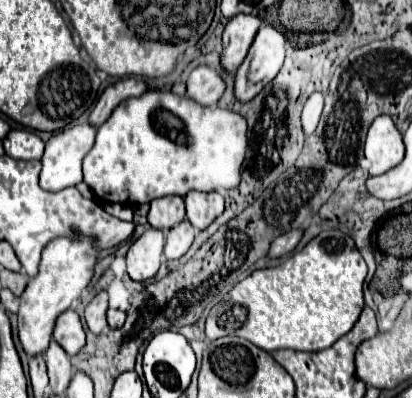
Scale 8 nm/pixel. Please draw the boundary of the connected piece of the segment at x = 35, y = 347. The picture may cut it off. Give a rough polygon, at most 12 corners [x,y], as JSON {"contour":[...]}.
{"contour":[[56,238],[20,296],[18,338],[46,352],[88,286],[92,242]]}

